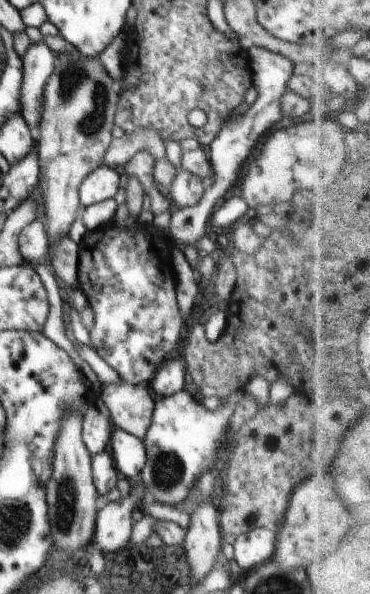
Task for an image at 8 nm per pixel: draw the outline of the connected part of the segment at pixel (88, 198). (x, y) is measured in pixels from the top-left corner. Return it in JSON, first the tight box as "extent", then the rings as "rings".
{"extent":[79,165,119,208],"rings":[[[102,165],[89,173],[79,186],[79,199],[83,208],[108,200],[112,202],[119,187],[119,175],[114,168]]]}

